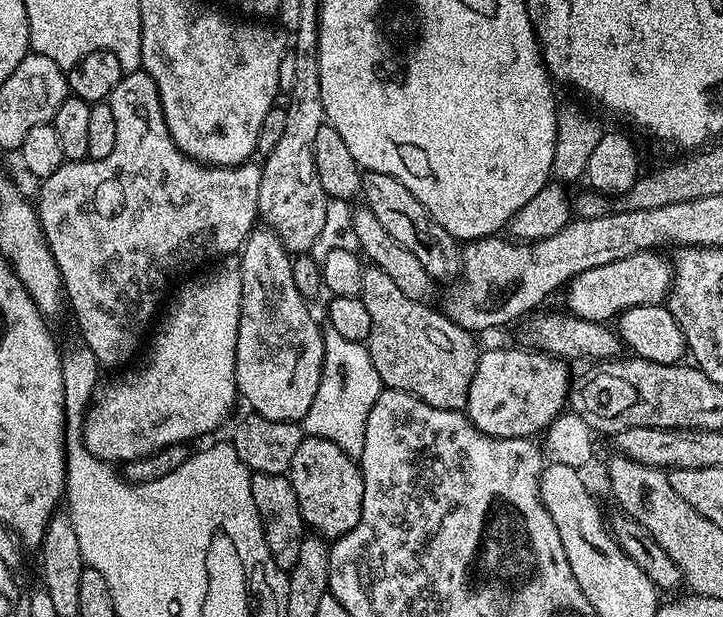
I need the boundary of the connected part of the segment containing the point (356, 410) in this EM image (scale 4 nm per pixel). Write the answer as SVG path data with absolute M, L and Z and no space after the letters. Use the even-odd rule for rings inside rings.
M328 328L324 332L324 369L318 382L318 394L314 405L316 428L314 435L326 438L331 444L336 444L348 456L359 458L366 442L366 418L370 410L374 410L374 402L382 390L378 370L374 370L374 362L370 362L367 343L350 342L350 338L342 338L338 330Z

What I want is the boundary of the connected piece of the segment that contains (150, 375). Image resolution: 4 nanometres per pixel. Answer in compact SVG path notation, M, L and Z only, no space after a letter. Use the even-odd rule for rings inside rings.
M236 254L223 257L204 271L185 279L175 289L177 292L176 297L175 292L171 297L172 305L163 309L164 317L162 312L160 325L159 320L155 325L156 333L155 328L151 333L152 349L149 350L144 365L141 368L129 367L124 370L129 372L121 371L116 374L121 376L116 376L113 380L105 379L93 392L92 402L84 413L84 445L98 459L123 462L149 456L171 444L192 442L195 436L204 436L207 432L214 431L227 418L232 403L238 400L236 347L242 310L240 257Z

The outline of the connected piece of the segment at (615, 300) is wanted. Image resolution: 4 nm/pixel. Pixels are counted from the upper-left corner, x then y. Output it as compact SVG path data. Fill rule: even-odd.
M655 251L639 252L630 254L630 258L615 260L606 266L594 266L594 270L578 273L566 288L568 304L572 307L569 308L571 315L608 322L619 317L627 308L661 303L673 285L673 269L669 261L667 264L660 256L663 255Z

